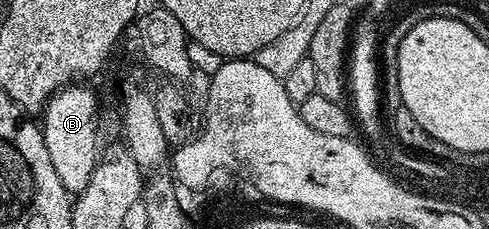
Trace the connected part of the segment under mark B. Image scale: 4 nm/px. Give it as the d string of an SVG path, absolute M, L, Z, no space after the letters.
M70 86L68 88L62 88L60 92L55 93L53 97L49 99L49 103L45 105L43 109L43 117L45 116L45 124L43 120L43 127L41 133L45 139L45 145L47 146L47 154L51 158L51 162L55 166L55 174L59 174L59 182L63 182L63 186L70 194L76 194L87 190L87 182L91 182L91 174L97 168L99 163L99 155L97 156L97 96L89 88L77 88L81 86Z

